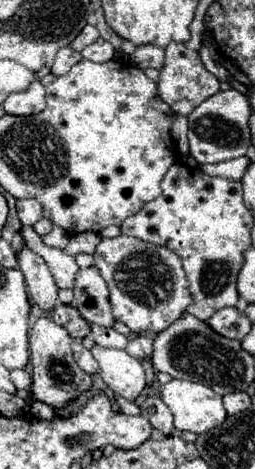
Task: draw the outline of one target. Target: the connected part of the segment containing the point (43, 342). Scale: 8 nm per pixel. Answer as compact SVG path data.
M47 316L39 318L31 326L31 336L29 336L29 358L31 358L31 368L33 368L33 384L27 390L17 390L16 395L23 400L33 400L33 402L43 402L49 404L51 408L65 408L69 402L79 398L83 392L91 390L91 376L85 374L73 360L71 352L71 336L67 334L65 328L49 320Z

